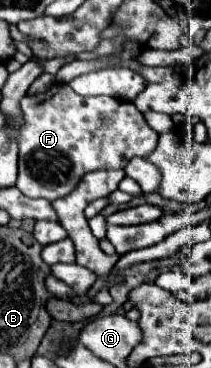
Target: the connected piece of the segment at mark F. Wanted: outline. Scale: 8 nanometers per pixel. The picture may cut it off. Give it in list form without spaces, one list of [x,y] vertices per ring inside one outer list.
[[[54,83],[46,93],[24,97],[20,101],[24,113],[24,127],[18,135],[18,181],[16,187],[26,197],[44,197],[54,201],[66,197],[86,173],[100,169],[124,169],[136,155],[150,155],[158,143],[158,133],[150,129],[144,115],[132,101],[118,101],[116,97],[82,97],[70,89],[68,83]]]

